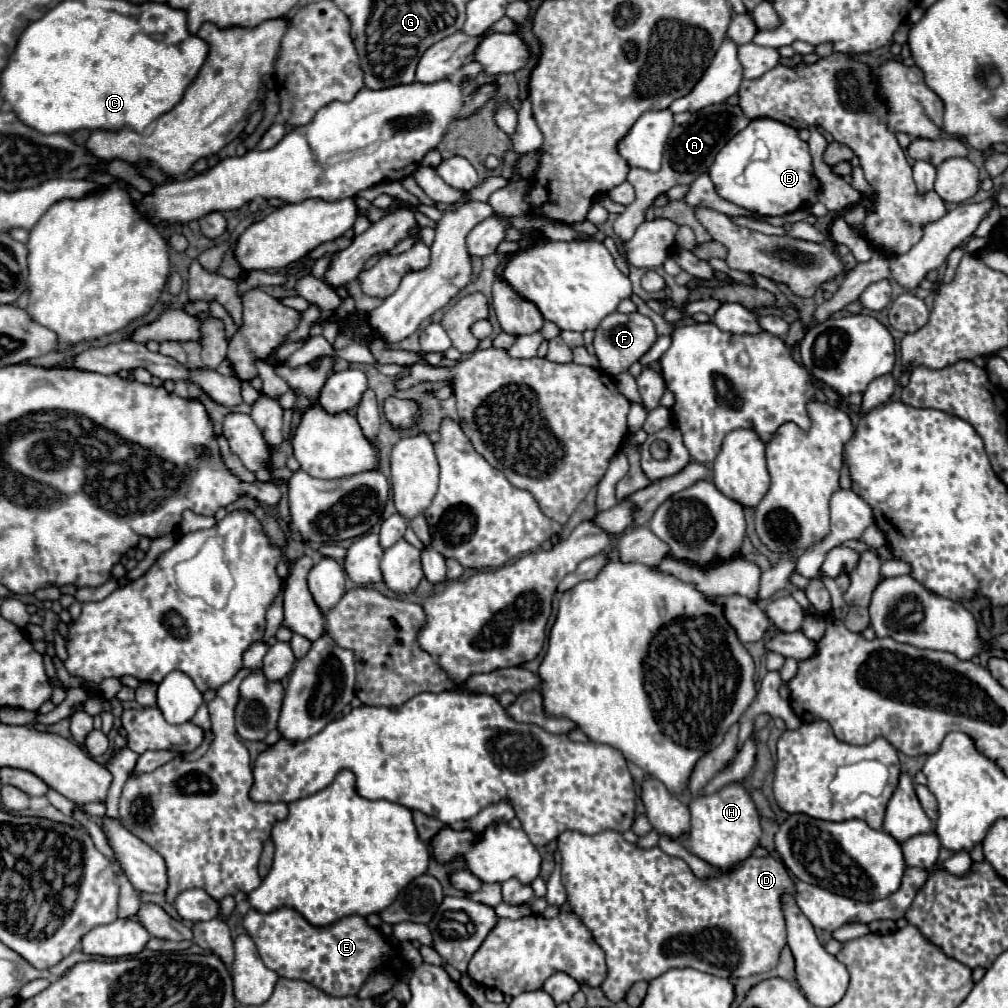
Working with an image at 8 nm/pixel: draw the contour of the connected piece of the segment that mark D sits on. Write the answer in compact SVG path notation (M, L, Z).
M565 831L563 835L559 835L557 839L559 843L559 851L561 851L561 879L563 879L563 887L567 891L567 899L571 903L571 909L581 917L581 921L591 929L593 939L601 945L601 949L605 951L605 959L607 959L607 979L601 985L601 989L605 991L605 995L611 1001L621 1001L625 997L625 991L635 983L635 981L651 981L655 977L659 977L661 973L675 969L675 967L691 967L709 975L719 975L723 979L739 979L739 977L749 977L755 973L767 973L771 971L777 963L779 963L779 955L781 949L785 947L785 915L783 915L783 895L795 895L795 885L785 869L785 865L775 857L747 857L743 867L729 871L727 875L721 875L717 879L709 879L709 881L701 881L693 875L693 871L689 869L689 865L679 859L679 857L671 857L667 853L663 853L659 847L651 847L651 849L641 849L635 843L629 843L623 839L621 833L617 831L601 831L597 835L583 835L579 831Z

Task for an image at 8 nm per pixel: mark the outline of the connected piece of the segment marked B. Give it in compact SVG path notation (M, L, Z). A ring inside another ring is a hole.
M753 119L739 131L719 155L715 155L715 163L709 167L709 177L723 199L767 217L783 217L805 205L815 205L823 195L823 185L813 173L807 143L799 139L797 129L775 119ZM757 141L763 141L767 147L767 157L763 159L757 157Z

